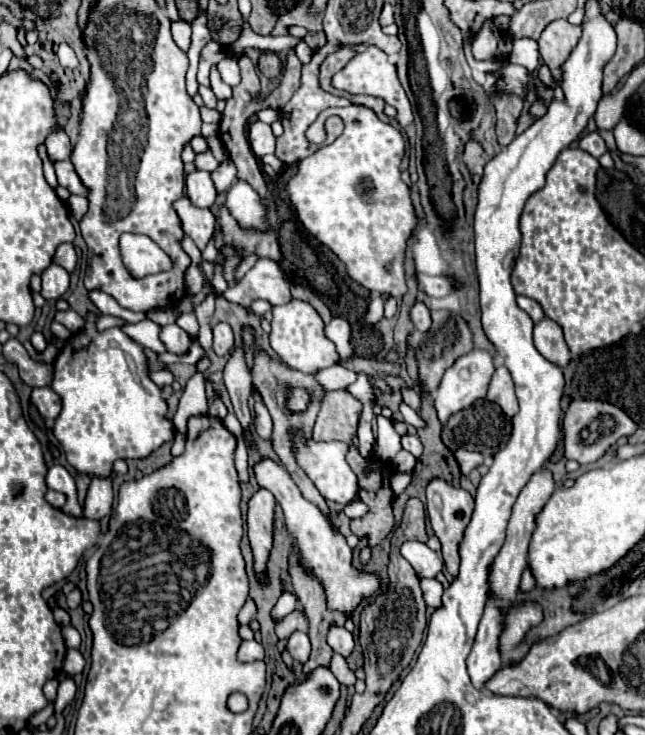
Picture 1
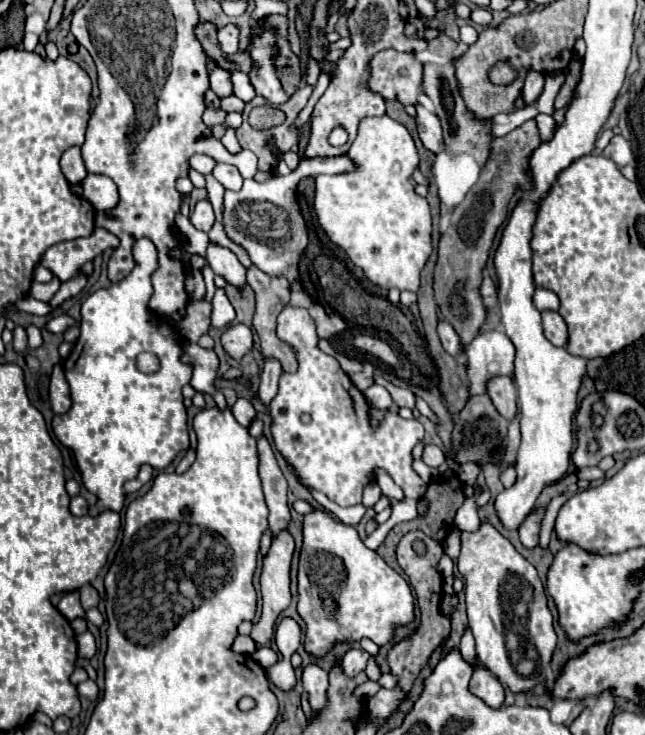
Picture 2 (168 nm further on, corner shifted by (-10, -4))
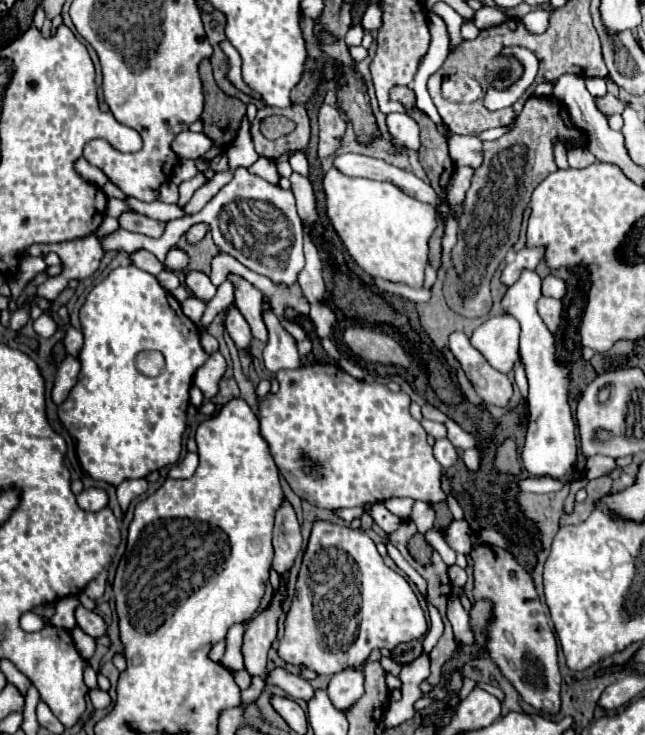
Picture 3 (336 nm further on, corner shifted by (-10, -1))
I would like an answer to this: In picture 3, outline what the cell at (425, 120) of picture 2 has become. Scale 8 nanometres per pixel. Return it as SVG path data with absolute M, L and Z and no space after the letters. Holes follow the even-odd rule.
M452 134L448 144L450 158L456 162L456 166L470 166L476 170L482 164L482 142L478 136Z

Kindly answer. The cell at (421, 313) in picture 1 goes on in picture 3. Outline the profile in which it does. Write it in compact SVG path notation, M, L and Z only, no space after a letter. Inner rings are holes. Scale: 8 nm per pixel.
M452 332L450 334L450 352L460 360L462 370L466 372L468 380L476 388L478 396L488 406L508 406L512 396L512 382L506 374L498 372L472 348L468 336L464 332Z

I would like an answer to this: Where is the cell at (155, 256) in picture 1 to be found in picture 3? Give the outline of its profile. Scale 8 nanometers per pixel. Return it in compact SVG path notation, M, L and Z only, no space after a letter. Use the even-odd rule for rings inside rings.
M130 266L114 268L100 284L92 288L84 306L80 308L80 324L84 334L84 346L80 352L80 378L72 388L68 400L58 406L58 416L70 436L76 438L78 458L84 470L94 478L118 486L130 478L146 478L150 472L162 466L172 466L180 458L182 434L186 428L188 392L196 370L208 360L208 354L200 346L200 334L196 324L182 312L180 302L164 290L156 276ZM144 350L158 350L166 360L162 374L148 378L138 372L136 356Z

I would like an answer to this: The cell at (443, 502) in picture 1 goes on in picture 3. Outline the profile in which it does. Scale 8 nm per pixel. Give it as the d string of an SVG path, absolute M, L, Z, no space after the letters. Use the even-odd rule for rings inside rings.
M480 546L470 554L474 566L474 598L488 598L494 604L494 620L488 624L488 652L502 674L514 684L524 702L544 714L560 712L558 644L538 600L532 576L516 558L496 546Z

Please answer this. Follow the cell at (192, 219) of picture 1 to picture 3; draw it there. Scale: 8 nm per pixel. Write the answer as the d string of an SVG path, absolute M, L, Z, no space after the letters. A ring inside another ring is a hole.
M232 274L232 276L228 276L228 280L236 284L234 304L242 312L246 322L250 324L254 338L266 342L268 340L268 330L266 330L266 324L262 320L262 292L240 276Z

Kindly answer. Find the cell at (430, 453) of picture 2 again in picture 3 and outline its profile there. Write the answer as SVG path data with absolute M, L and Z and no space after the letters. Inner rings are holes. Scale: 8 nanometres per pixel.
M446 438L436 440L436 444L434 444L434 456L436 456L436 460L438 460L444 468L454 466L454 464L456 464L456 460L458 460L456 448L454 448L454 446L452 446L452 442L450 442L450 440L446 440Z

